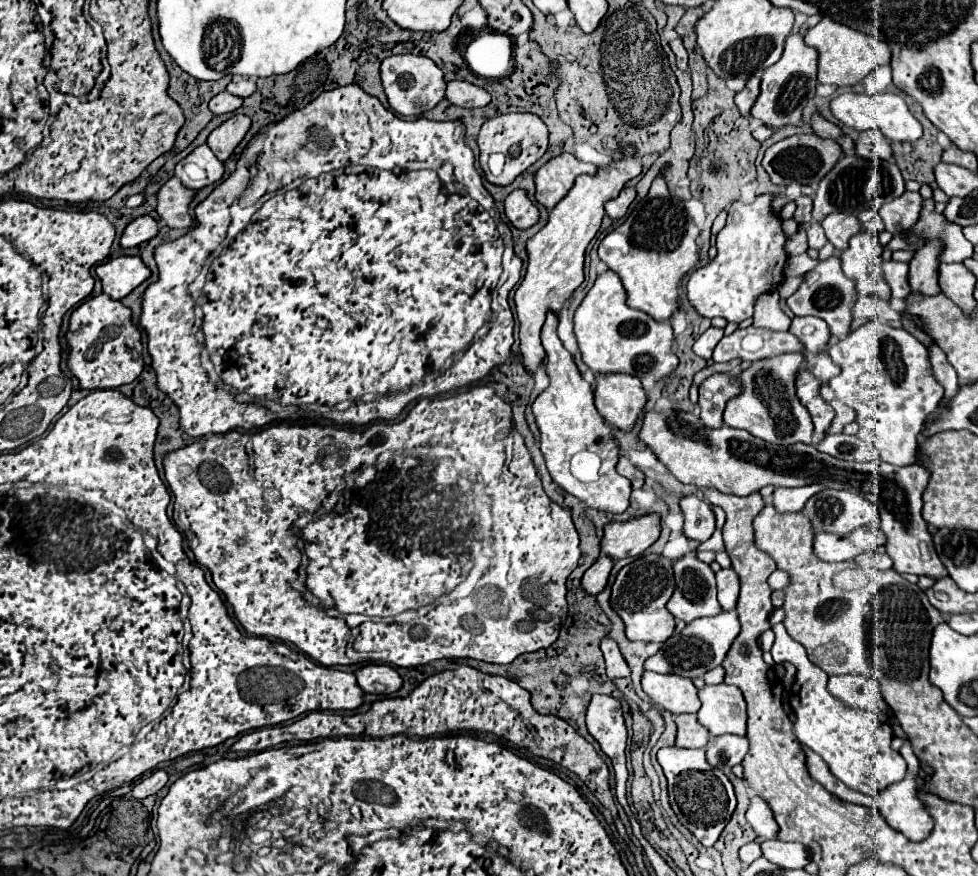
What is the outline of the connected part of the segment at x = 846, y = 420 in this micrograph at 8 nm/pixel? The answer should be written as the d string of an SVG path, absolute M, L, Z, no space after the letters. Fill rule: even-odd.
M832 400L832 408L836 410L836 418L832 420L832 426L830 426L830 434L836 434L836 432L842 432L842 428L846 426L846 424L850 424L850 422L854 422L856 420L856 412L850 408L850 406L846 406L846 404L842 404L840 400Z

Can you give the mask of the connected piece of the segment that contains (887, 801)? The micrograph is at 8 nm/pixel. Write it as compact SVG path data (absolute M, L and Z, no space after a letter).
M891 717L889 721L894 735L903 738L905 741L904 746L900 748L900 754L902 754L904 760L908 762L908 774L906 774L906 778L904 778L902 782L892 784L892 786L880 790L876 802L878 802L878 810L880 810L880 814L888 820L888 824L890 824L892 828L898 828L900 832L904 832L906 838L918 842L918 840L922 840L922 838L930 832L930 828L932 828L932 818L928 816L928 812L922 808L922 804L920 804L918 798L916 798L916 782L914 782L914 776L918 774L918 758L914 756L912 746L908 744L908 736L901 728L899 722L893 717Z

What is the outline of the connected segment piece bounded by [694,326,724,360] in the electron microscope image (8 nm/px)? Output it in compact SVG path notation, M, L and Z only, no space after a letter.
M710 326L696 342L694 342L694 352L700 356L700 358L704 358L704 360L708 360L710 356L712 356L712 350L714 350L714 346L718 344L718 340L724 336L724 330L722 328L714 328L714 326Z

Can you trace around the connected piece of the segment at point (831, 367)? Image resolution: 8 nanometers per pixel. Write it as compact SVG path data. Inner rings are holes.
M828 352L810 354L808 356L808 362L806 362L806 370L812 372L820 380L820 386L828 384L834 376L840 374L840 368L832 362L832 358L828 356Z

